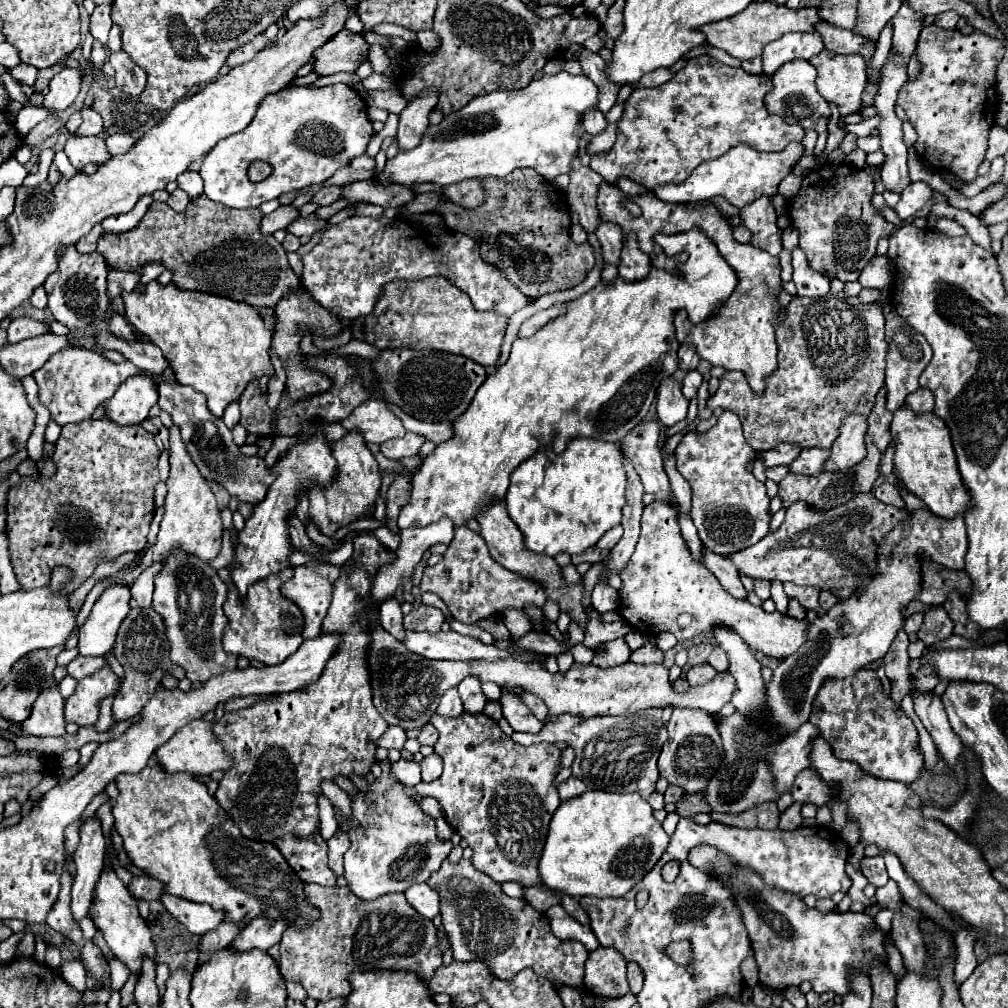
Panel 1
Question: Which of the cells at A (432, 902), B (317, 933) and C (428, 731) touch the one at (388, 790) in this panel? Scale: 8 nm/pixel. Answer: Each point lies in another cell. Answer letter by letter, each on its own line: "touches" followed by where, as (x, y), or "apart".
A: touches (414, 884)
B: touches (372, 898)
C: apart

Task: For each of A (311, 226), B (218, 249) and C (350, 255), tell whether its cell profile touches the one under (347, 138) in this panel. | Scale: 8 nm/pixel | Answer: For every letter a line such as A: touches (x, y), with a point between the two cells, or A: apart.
A: apart
B: touches (228, 206)
C: apart

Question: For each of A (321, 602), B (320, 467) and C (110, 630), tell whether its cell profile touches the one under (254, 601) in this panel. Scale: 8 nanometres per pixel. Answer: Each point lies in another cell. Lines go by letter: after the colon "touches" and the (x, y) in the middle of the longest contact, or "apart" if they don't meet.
A: touches (293, 602)
B: touches (252, 584)
C: apart

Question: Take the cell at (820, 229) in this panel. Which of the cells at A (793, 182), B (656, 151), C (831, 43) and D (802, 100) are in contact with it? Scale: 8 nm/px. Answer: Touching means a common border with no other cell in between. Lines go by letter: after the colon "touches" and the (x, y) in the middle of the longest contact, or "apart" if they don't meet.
A: touches (799, 189)
B: apart
C: apart
D: touches (821, 166)

